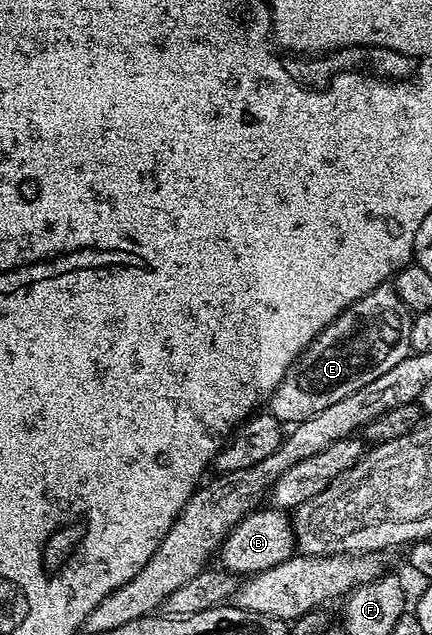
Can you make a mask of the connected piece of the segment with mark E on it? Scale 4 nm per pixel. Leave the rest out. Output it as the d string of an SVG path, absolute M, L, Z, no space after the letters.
M392 285L377 286L367 292L367 296L355 300L355 304L351 304L339 317L331 320L331 324L327 324L327 328L323 328L323 332L319 332L315 340L311 340L309 347L293 361L281 383L272 390L267 399L268 413L274 414L282 424L296 424L323 412L323 408L331 408L331 404L343 400L343 396L359 392L363 384L371 384L371 380L383 376L383 372L391 372L391 368L395 368L399 360L409 357L411 353L410 321L411 311L406 308L405 301L398 296Z

